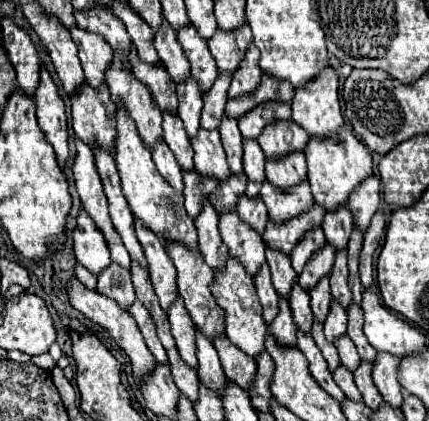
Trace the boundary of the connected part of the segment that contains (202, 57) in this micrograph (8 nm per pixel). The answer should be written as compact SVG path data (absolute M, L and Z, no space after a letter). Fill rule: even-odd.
M195 27L181 29L177 37L191 63L191 77L199 83L201 93L209 91L217 79L217 67L213 67L213 55L209 55L209 47L205 47L207 41L199 37Z

